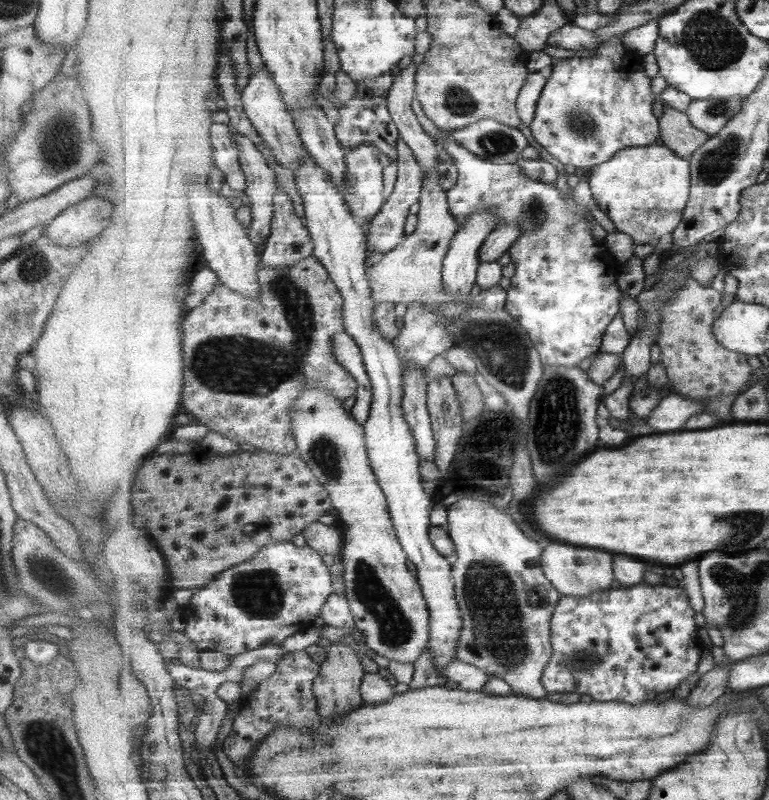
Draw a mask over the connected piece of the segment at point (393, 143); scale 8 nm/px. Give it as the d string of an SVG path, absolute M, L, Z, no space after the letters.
M390 72L373 80L357 82L358 88L355 98L338 105L339 122L335 126L337 138L342 147L349 153L365 143L377 145L389 158L398 158L398 143L400 132L389 110L388 94L393 86L395 76Z

